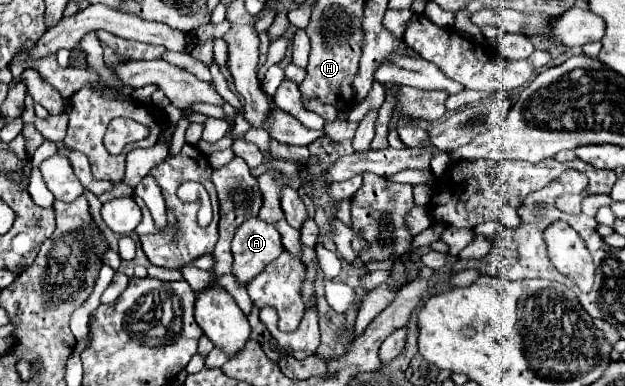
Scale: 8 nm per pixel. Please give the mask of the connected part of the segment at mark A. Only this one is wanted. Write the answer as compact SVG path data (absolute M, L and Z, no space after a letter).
M258 217L246 219L232 239L232 273L242 283L250 283L264 265L272 263L284 251L278 229Z

